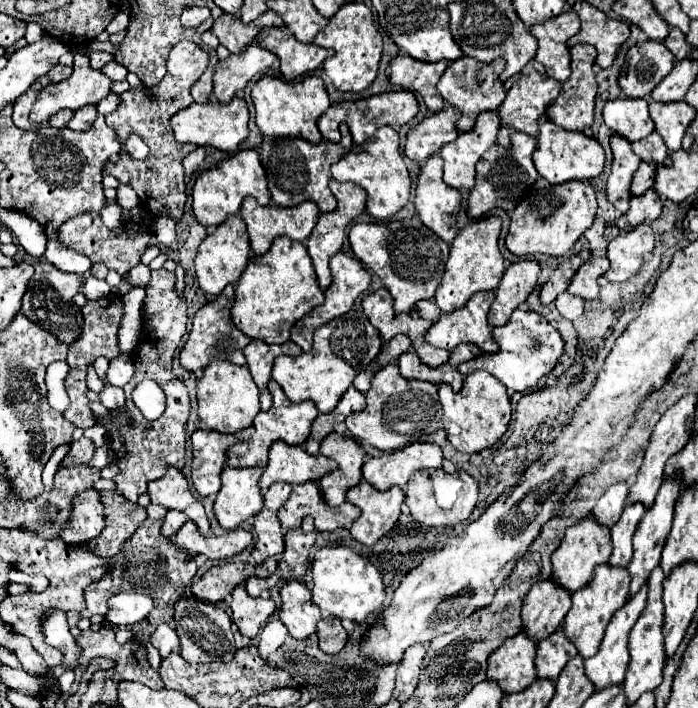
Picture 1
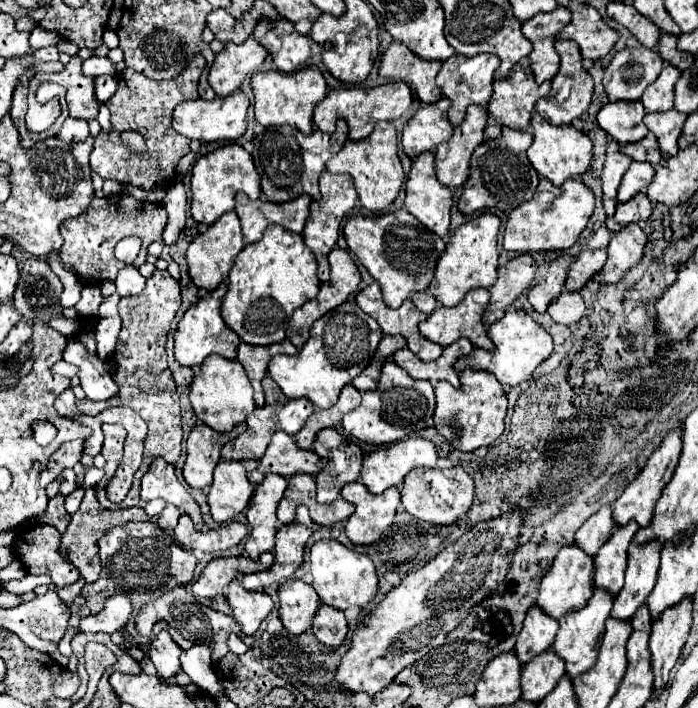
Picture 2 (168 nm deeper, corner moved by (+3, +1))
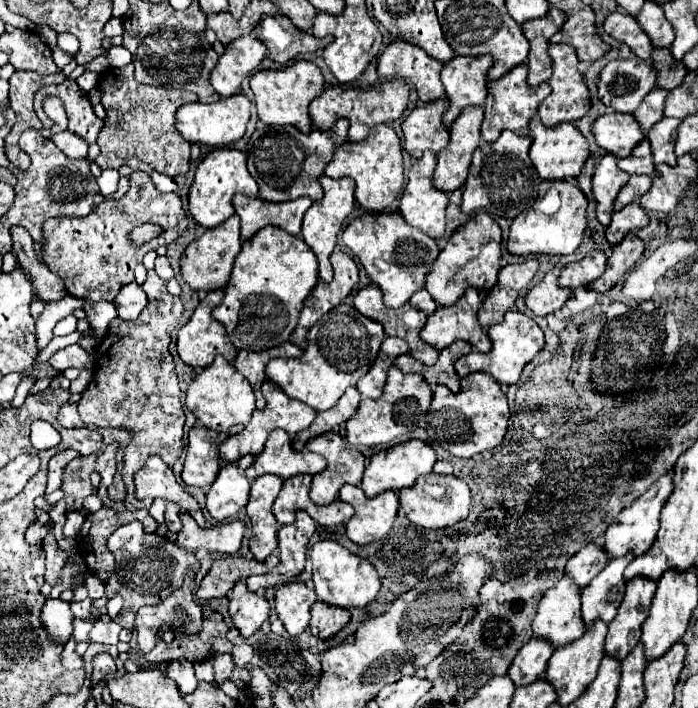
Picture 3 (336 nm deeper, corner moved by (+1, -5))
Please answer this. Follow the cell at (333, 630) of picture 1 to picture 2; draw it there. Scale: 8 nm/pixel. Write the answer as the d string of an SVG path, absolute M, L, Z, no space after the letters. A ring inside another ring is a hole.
M321 605L319 613L315 613L311 631L327 647L341 645L347 635L347 621L345 621L343 611L331 609L329 605Z

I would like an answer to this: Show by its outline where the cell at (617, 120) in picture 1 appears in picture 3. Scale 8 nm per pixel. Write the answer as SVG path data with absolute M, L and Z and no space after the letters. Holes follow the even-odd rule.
M605 113L593 123L593 135L599 147L605 147L617 157L625 157L641 143L645 133L637 119L629 113Z

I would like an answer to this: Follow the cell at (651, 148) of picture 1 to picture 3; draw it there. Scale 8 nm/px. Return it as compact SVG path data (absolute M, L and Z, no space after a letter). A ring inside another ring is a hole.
M643 139L629 157L619 159L619 169L629 173L629 175L655 175L655 165L653 165L653 153L649 147L649 141Z

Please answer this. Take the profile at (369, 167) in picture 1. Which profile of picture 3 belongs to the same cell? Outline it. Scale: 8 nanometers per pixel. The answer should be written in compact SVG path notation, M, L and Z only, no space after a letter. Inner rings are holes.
M377 125L369 133L365 141L351 143L345 141L335 149L331 163L325 167L325 175L331 179L351 177L357 185L355 199L367 211L383 211L387 209L403 189L403 157L401 157L401 139L389 125Z

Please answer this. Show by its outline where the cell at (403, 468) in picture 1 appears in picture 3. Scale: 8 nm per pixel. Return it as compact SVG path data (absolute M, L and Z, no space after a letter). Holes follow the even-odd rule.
M421 439L397 443L397 445L387 447L371 457L369 465L365 467L365 477L363 477L361 489L365 491L367 497L375 497L381 491L399 491L403 487L411 487L417 477L431 473L435 461L437 461L437 457L435 457L433 447Z

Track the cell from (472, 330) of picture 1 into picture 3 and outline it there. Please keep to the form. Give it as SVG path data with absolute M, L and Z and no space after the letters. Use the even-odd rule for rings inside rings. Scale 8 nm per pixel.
M471 287L469 291L465 291L465 295L463 295L455 305L437 307L437 311L427 317L427 323L425 323L425 327L421 329L421 339L423 339L425 343L433 345L435 349L445 349L445 347L449 347L453 341L463 339L463 341L471 343L477 351L489 353L489 351L491 351L491 339L489 339L489 335L483 331L483 327L481 327L479 321L477 321L477 313L479 313L479 309L481 309L481 303L485 301L485 295L487 295L485 291Z

